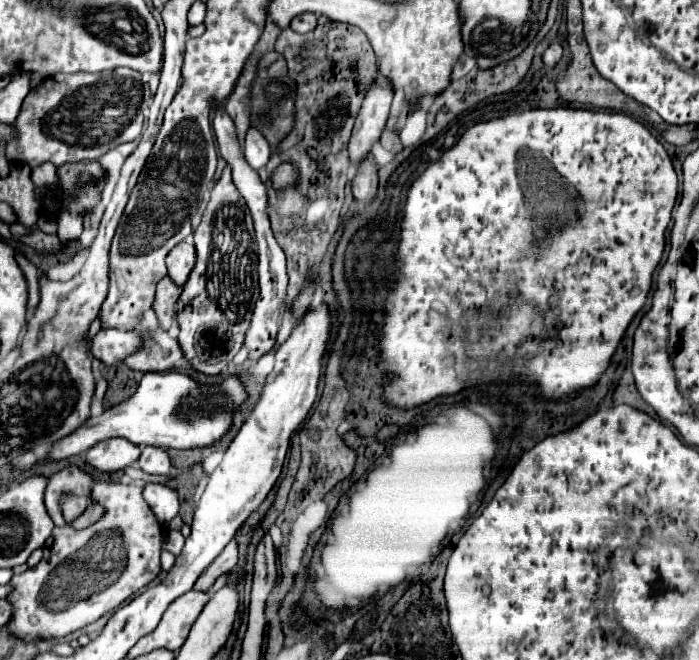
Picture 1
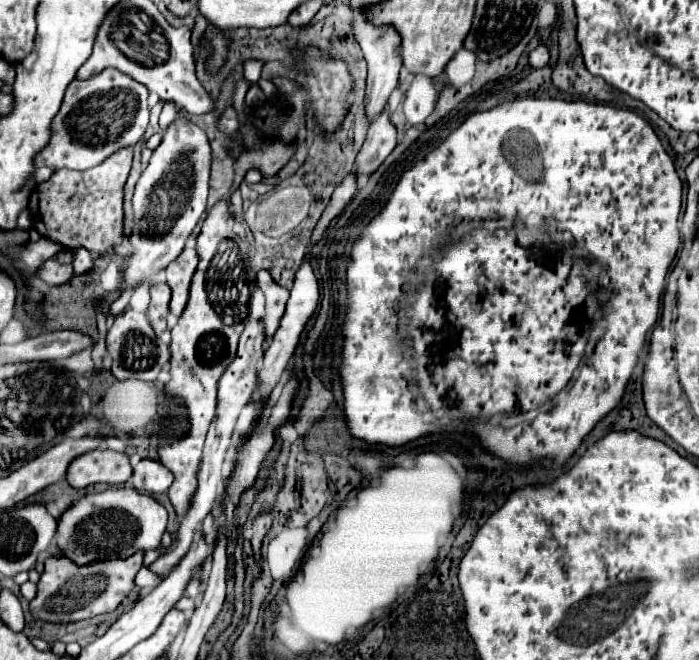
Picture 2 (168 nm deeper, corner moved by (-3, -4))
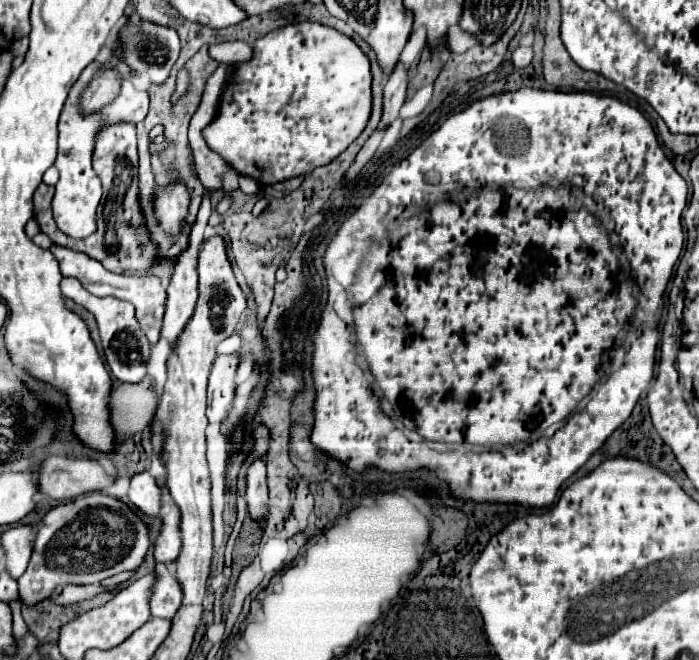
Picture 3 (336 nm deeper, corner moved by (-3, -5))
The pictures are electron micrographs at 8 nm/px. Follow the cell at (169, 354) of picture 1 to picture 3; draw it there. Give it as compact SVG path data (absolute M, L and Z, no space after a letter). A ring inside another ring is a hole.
M62 279L60 283L60 289L62 289L62 295L72 299L74 303L86 307L98 321L98 329L100 329L100 339L102 339L102 347L104 347L104 355L106 355L106 361L108 361L108 367L112 371L112 375L120 381L126 381L126 383L138 383L142 381L148 371L146 371L146 359L150 355L150 341L148 337L144 335L138 319L136 319L136 311L132 307L132 303L128 301L120 301L116 297L94 297L90 295L78 279Z

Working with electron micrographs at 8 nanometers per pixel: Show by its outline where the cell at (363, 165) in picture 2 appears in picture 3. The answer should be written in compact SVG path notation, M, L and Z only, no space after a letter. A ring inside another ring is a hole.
M398 63L396 71L388 77L386 87L384 87L384 109L382 109L382 119L380 119L382 127L388 127L390 123L398 119L398 111L406 97L406 85L408 85L408 75Z

